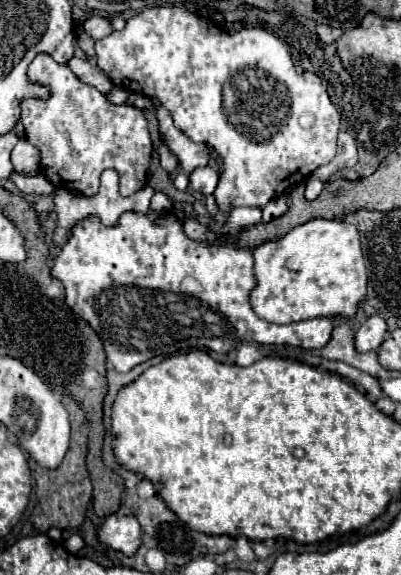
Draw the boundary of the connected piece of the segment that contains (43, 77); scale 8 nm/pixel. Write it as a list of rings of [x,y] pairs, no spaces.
[[[38,55],[30,67],[28,77],[52,89],[48,101],[24,99],[22,117],[26,139],[40,151],[40,173],[56,187],[76,195],[94,197],[100,187],[104,169],[114,169],[120,175],[120,195],[130,197],[146,185],[148,159],[152,141],[146,117],[134,105],[112,105],[106,97],[78,81],[68,65],[56,63],[50,55]]]

